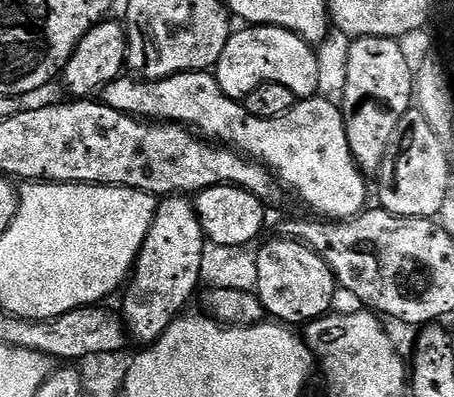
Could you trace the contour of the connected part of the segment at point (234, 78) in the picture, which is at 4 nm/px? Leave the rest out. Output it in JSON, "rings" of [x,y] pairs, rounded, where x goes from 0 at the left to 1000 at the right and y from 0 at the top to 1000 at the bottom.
{"rings":[[[562,63],[555,68],[531,68],[531,73],[511,86],[491,118],[491,139],[482,139],[474,166],[474,191],[482,219],[502,239],[537,249],[562,219],[579,209],[623,209],[650,237],[656,249],[689,249],[700,242],[698,222],[707,214],[707,154],[698,146],[700,126],[676,111],[656,83],[643,83],[630,73],[617,73],[604,63]]]}

